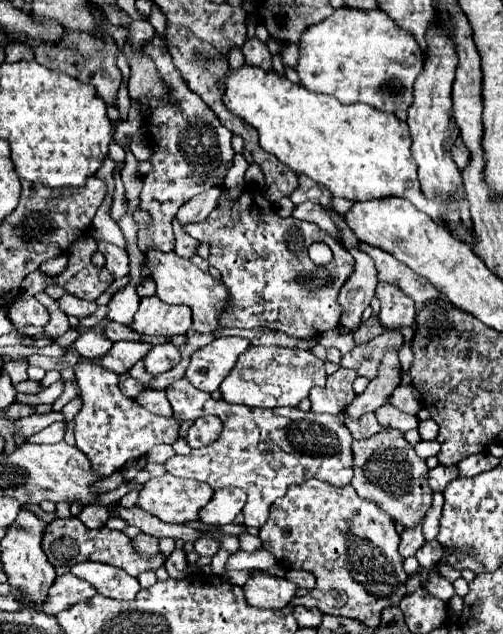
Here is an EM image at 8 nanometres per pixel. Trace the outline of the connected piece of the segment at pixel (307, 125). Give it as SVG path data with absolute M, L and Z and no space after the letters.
M243 64L239 68L229 68L223 74L223 78L219 80L219 84L225 88L223 104L227 106L227 110L233 112L235 116L239 116L243 122L251 124L259 132L261 148L265 152L277 156L295 174L305 174L311 180L323 184L333 196L347 198L351 202L371 200L371 198L379 198L379 196L407 198L413 206L417 206L419 210L429 214L435 222L441 222L439 214L443 214L443 210L457 208L457 210L461 210L461 218L463 218L465 226L471 230L471 216L467 210L467 198L465 198L463 188L457 192L455 202L427 200L423 196L423 192L419 188L419 180L417 180L415 160L411 158L411 152L409 152L411 136L409 136L407 122L399 120L395 114L379 112L367 104L345 106L335 96L309 92L307 88L297 86L295 82L291 82L289 78L281 76L275 70L263 70L263 68L251 66L251 64Z

